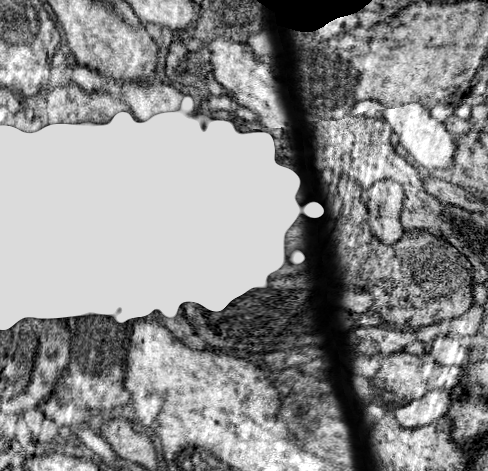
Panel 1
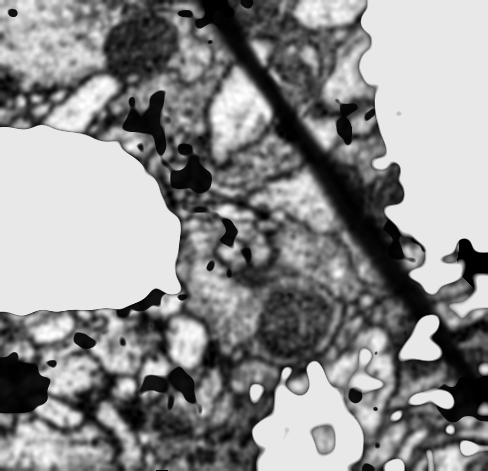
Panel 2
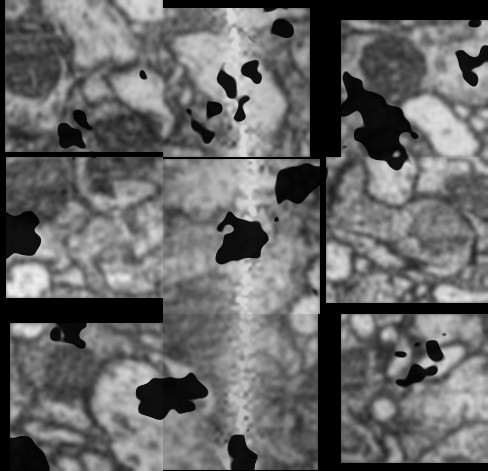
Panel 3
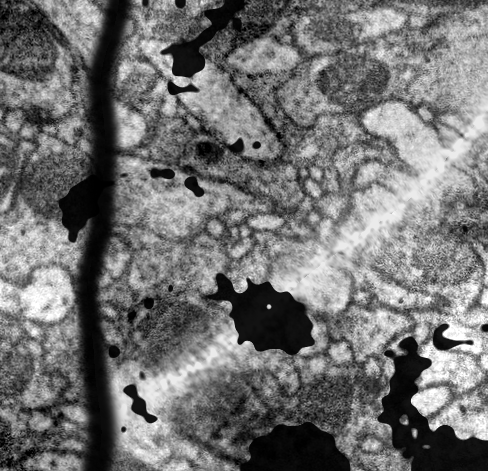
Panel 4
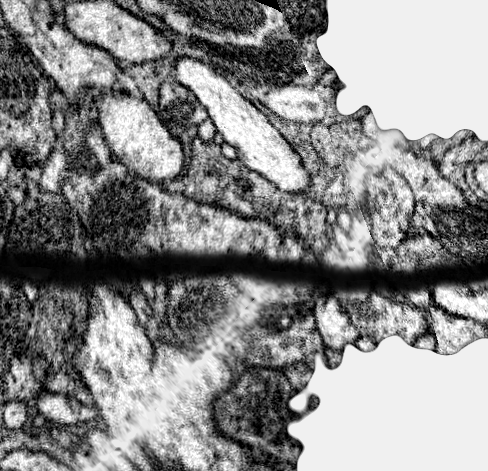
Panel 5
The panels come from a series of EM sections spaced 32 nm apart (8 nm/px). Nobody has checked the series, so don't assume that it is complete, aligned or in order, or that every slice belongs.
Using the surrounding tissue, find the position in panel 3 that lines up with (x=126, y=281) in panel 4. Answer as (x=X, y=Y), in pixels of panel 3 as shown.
(x=162, y=249)

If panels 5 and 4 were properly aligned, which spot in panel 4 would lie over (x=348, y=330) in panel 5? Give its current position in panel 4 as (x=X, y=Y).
(x=321, y=340)

